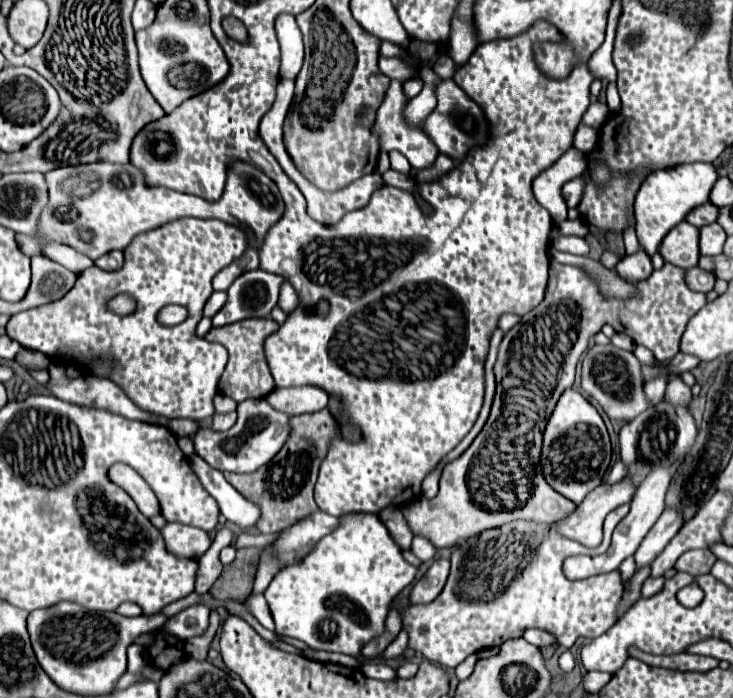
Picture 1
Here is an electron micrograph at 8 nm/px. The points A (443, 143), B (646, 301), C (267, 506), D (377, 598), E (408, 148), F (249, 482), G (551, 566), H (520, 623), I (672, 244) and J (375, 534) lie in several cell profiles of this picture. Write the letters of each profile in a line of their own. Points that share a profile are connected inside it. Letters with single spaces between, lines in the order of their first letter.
A
B
C F
D J
E
G H
I

